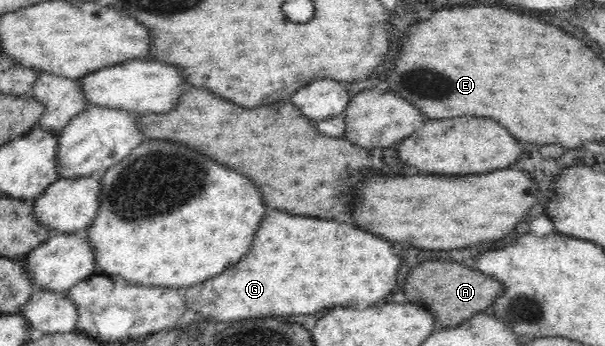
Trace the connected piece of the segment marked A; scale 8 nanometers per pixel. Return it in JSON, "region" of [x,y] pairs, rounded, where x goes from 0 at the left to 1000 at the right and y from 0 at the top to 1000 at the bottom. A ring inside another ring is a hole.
{"region":[[[711,754],[711,760],[698,760],[694,772],[688,772],[678,789],[668,841],[681,876],[701,876],[701,882],[711,876],[707,887],[717,899],[724,939],[731,939],[731,951],[734,951],[734,945],[760,939],[760,928],[770,928],[780,910],[810,887],[826,853],[833,853],[833,824],[830,824],[830,812],[820,812],[810,795],[800,795],[787,777],[774,777],[767,760]]]}

